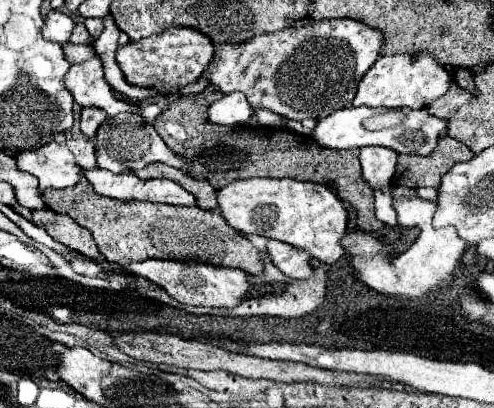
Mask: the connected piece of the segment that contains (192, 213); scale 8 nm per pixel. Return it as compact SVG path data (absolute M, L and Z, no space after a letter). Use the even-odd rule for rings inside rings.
M82 178L74 188L46 190L42 200L50 210L68 214L72 220L84 226L96 240L100 254L108 262L116 262L120 266L150 258L164 258L240 268L252 276L260 276L264 272L264 262L258 248L248 242L244 234L230 228L216 210L202 210L198 206L166 206L138 200L120 202L96 194L86 178Z

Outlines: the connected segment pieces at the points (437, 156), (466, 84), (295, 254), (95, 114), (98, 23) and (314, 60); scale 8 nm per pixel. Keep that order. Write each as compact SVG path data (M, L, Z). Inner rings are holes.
M440 136L438 148L434 148L432 156L398 154L398 164L396 164L392 184L408 186L408 188L420 188L420 186L438 188L440 178L456 162L468 162L472 158L474 154L468 146L464 146L462 142L450 136Z
M456 68L454 80L456 80L458 86L464 88L466 92L470 92L470 94L478 92L478 90L474 88L474 74L472 74L472 70L468 70L468 68Z
M268 240L268 254L272 262L290 278L310 278L314 274L310 266L310 254L306 250L298 250L296 246L278 242L278 240Z
M84 108L80 114L80 130L82 134L86 134L90 140L94 140L98 126L104 122L106 112L102 112L100 108Z
M88 18L88 20L84 20L84 26L88 28L92 38L98 38L104 30L104 20L102 18Z
M304 18L304 20L298 20L292 28L286 28L282 32L262 34L238 46L232 46L232 44L220 46L218 52L214 54L214 60L208 64L206 74L210 84L220 88L224 94L230 94L236 90L244 92L252 108L272 110L288 120L304 120L304 118L320 120L340 108L352 106L356 86L362 80L362 76L368 72L368 68L380 56L382 44L384 44L382 32L370 30L362 22L354 22L348 18L318 22L312 18Z

